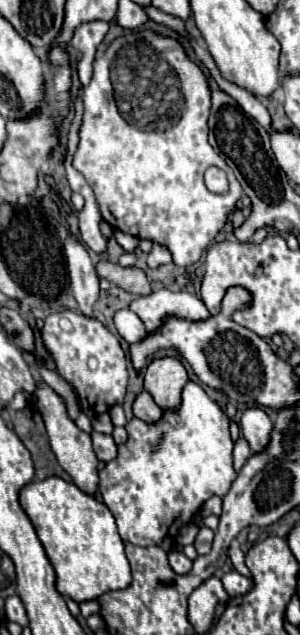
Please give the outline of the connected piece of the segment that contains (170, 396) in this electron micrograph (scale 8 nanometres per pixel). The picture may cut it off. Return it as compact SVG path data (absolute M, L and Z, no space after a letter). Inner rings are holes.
M177 357L153 359L145 369L145 391L161 409L177 409L181 389L189 381L183 363Z

